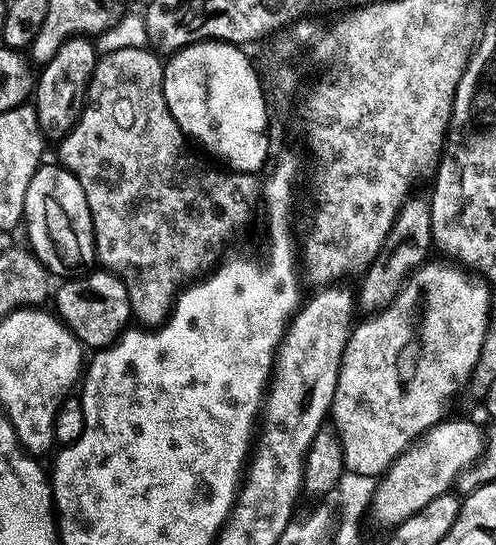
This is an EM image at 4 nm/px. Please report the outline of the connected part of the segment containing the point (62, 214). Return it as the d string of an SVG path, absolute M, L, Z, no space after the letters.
M44 162L33 173L33 181L29 181L29 189L25 193L22 222L26 226L27 243L34 255L39 258L52 276L60 275L60 280L79 279L88 275L96 266L95 230L89 213L89 201L85 201L85 189L81 189L81 181L73 177L73 173L62 165Z

